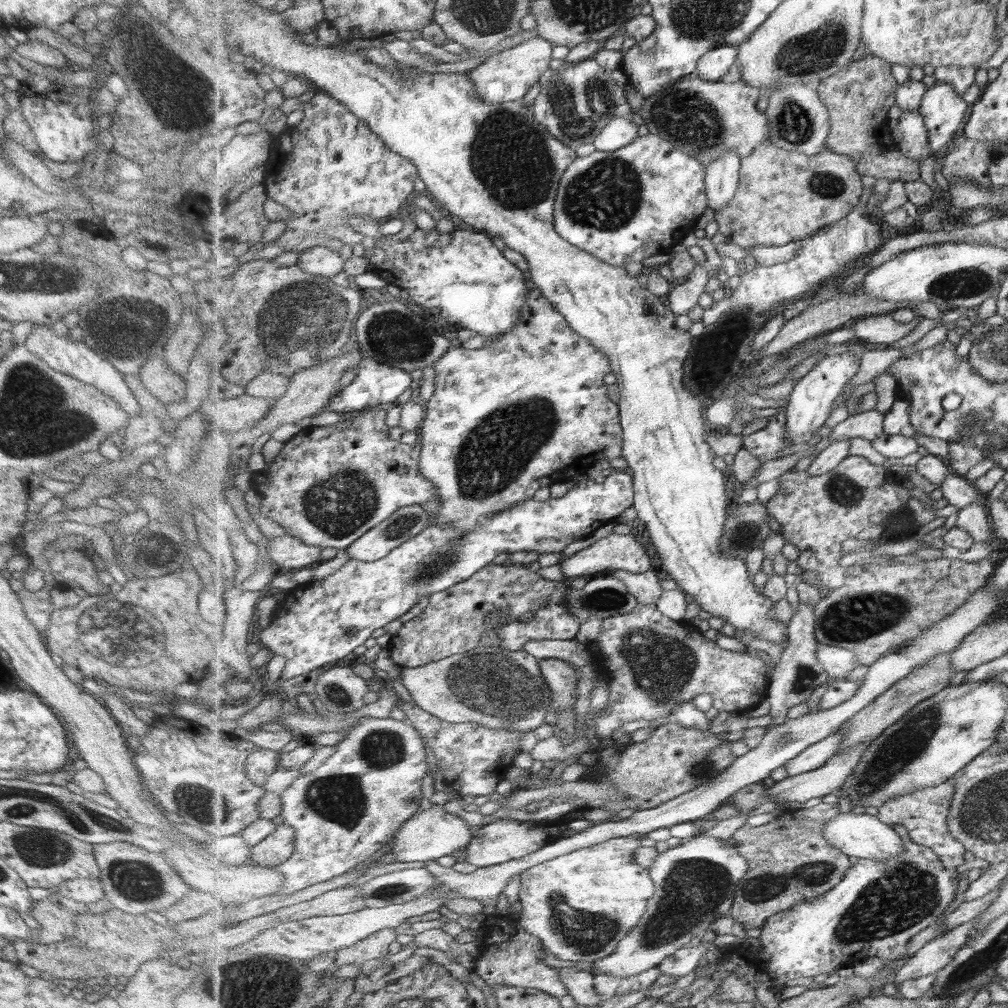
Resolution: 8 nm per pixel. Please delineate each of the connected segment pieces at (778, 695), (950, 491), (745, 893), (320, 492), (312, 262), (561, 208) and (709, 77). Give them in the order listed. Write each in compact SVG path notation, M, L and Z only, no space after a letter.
M799 603L797 612L793 613L788 624L788 645L784 648L781 660L777 663L770 677L770 683L766 692L767 700L772 704L770 716L773 720L766 726L769 729L779 724L784 724L788 719L787 714L793 706L803 704L805 700L811 700L815 690L832 681L830 674L825 670L821 661L817 658L818 645L816 629L815 606L809 607L805 603Z
M953 472L948 474L944 484L940 486L938 494L942 494L949 504L959 510L969 506L969 503L972 502L984 503L987 497L987 493L981 493L973 482L969 482L965 477Z
M823 802L813 808L793 810L756 828L745 824L733 834L737 851L747 858L750 872L736 888L736 899L729 916L743 924L745 931L761 930L778 912L791 910L797 903L835 888L853 867L849 856L834 848L823 836L825 823L839 815L837 803Z
M371 407L364 411L355 411L351 414L341 415L344 419L350 420L350 425L342 427L339 422L334 425L327 425L326 427L313 427L310 426L305 430L298 432L288 442L284 443L282 451L275 457L269 466L263 466L262 468L256 468L252 474L253 488L261 495L261 504L259 508L254 510L259 511L262 516L266 516L275 521L279 526L282 526L286 531L286 534L294 536L299 540L305 542L309 546L317 546L322 548L336 548L337 550L346 549L351 546L355 540L361 538L366 532L369 532L374 526L381 524L384 520L387 520L394 512L397 512L400 508L405 506L411 506L415 504L423 504L427 502L428 498L438 496L438 490L436 484L429 480L427 476L420 472L420 456L423 446L416 442L411 446L403 444L403 442L397 442L397 440L391 440L389 438L389 425L386 423L387 411Z
M314 246L300 252L297 264L312 275L333 278L345 268L346 256L339 250L331 250L326 246Z
M656 133L640 136L633 142L633 144L629 144L629 146L620 148L615 152L601 152L595 150L593 153L585 157L577 157L575 162L569 166L565 171L565 174L562 176L554 208L554 224L556 231L560 233L565 240L568 240L573 244L573 246L576 246L585 252L592 253L593 256L596 256L599 260L605 261L607 264L612 264L613 266L621 268L626 268L627 264L641 262L641 260L651 258L651 256L655 256L655 254L661 252L670 252L670 249L673 248L673 246L677 246L677 244L683 242L683 238L685 238L689 232L693 233L695 220L707 210L707 175L708 172L706 171L706 166L700 162L698 158L692 156L691 153L687 153L683 149L678 148L672 141L665 140L664 137L659 136Z
M724 46L707 52L700 58L697 76L709 82L719 81L738 60L737 46Z

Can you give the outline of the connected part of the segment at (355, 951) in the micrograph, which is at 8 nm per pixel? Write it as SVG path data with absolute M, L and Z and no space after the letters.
M384 929L367 939L355 944L355 946L342 948L336 953L336 964L345 966L345 964L365 964L373 958L381 958L389 952L389 946L397 940L394 929Z

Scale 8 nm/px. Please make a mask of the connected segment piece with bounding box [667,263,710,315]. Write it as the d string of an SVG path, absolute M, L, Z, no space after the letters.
M706 263L697 265L690 277L682 282L677 283L667 294L669 307L676 315L687 315L699 304L701 294L705 292L709 282L710 273L707 271Z

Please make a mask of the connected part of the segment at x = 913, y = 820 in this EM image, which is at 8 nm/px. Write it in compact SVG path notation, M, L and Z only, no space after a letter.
M947 781L937 787L915 790L907 795L900 795L887 801L878 808L877 816L885 824L904 825L911 840L928 846L940 857L945 868L955 869L965 864L965 845L949 832L948 819L952 809L953 796L956 795L955 781Z

